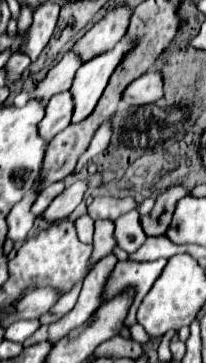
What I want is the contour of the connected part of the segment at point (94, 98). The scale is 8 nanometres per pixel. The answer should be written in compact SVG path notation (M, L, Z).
M123 37L113 49L95 55L93 59L85 61L73 81L71 93L75 101L75 113L73 123L81 121L91 113L91 109L97 105L101 93L105 91L109 77L117 69L117 65L123 61L123 57L133 49L133 41Z

